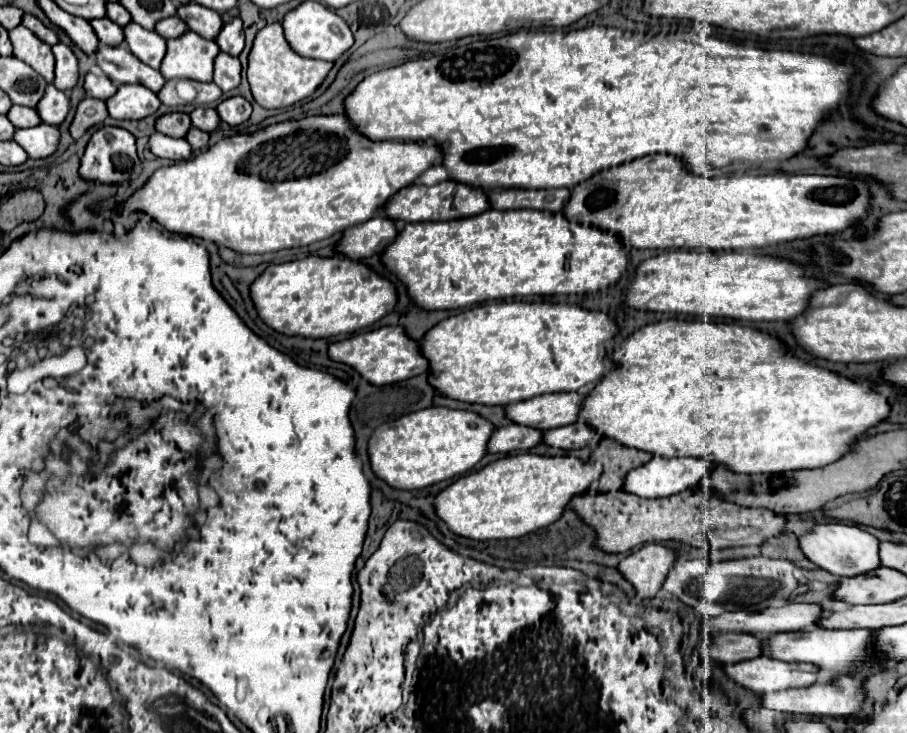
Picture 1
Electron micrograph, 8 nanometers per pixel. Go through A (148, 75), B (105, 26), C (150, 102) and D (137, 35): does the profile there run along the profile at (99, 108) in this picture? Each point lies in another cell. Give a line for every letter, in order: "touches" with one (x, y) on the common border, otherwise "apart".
A: apart
B: apart
C: touches (106, 108)
D: apart

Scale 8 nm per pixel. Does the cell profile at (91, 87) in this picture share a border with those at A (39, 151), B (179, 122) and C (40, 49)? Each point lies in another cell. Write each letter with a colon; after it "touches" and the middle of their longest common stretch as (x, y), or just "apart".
A: apart
B: apart
C: apart

